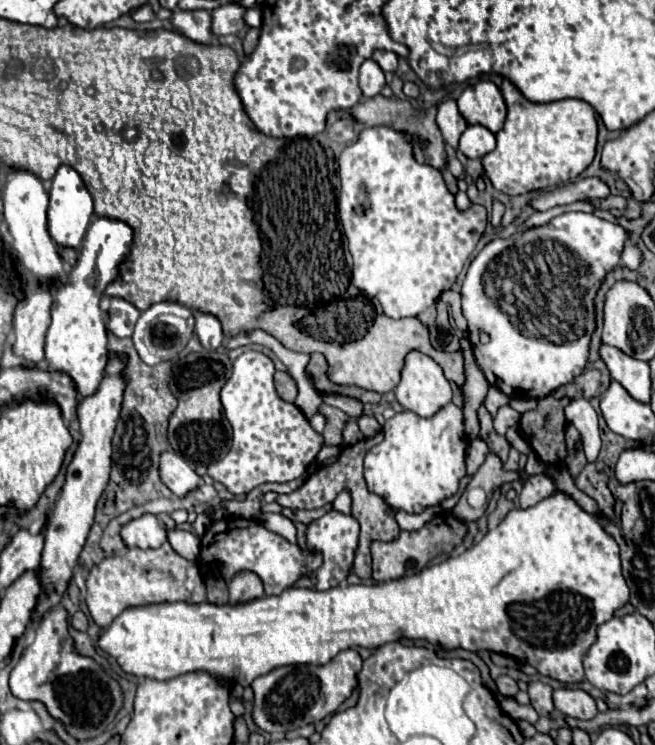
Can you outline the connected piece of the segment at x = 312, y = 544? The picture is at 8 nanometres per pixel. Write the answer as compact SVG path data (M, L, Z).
M329 510L321 518L307 524L305 542L307 542L309 550L323 554L323 564L315 572L315 578L317 578L315 590L335 588L337 584L341 584L347 578L347 574L353 566L355 550L357 550L357 544L359 544L359 522L353 516L345 516L337 510Z

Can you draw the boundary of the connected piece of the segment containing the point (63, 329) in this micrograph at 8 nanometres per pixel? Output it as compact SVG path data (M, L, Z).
M97 216L89 224L83 244L79 248L79 256L75 266L67 274L67 282L61 284L55 292L55 302L51 308L51 326L47 330L47 342L45 342L45 358L49 360L47 370L63 370L67 372L81 396L91 396L99 388L99 382L103 378L105 366L107 366L107 314L101 310L101 298L105 296L105 288L119 278L119 266L129 256L133 244L133 228L121 220L111 220L107 216Z

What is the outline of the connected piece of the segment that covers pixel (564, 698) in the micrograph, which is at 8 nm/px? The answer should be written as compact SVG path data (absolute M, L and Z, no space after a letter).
M557 688L553 692L555 708L561 710L565 716L589 720L597 714L595 700L585 690L571 690L571 688Z

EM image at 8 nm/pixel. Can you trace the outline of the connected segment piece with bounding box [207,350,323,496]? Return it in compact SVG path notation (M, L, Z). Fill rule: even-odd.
M249 350L235 360L233 374L221 390L225 416L233 426L233 446L221 462L207 468L207 474L235 496L245 496L259 484L299 478L323 446L323 436L311 428L303 412L273 394L273 374L271 358Z

